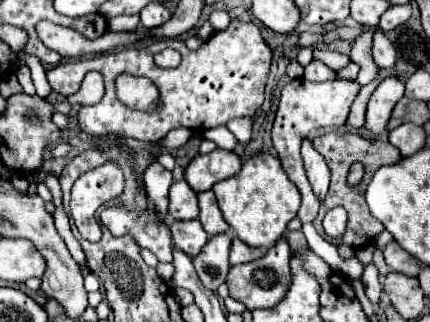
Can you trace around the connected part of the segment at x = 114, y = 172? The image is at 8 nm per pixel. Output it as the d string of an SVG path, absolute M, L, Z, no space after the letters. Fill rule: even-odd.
M106 163L84 173L72 187L72 219L80 235L88 241L98 241L102 237L100 225L96 221L96 211L108 199L114 199L122 193L124 179L120 169L114 163Z

